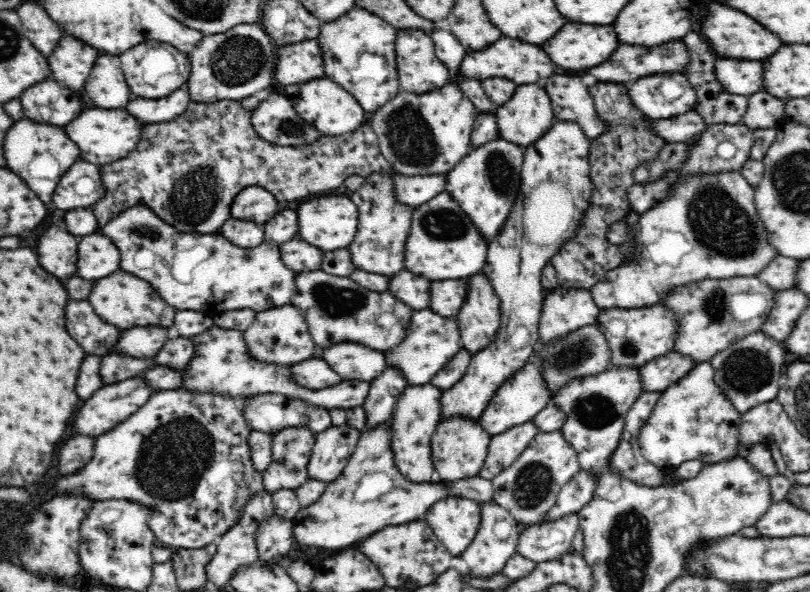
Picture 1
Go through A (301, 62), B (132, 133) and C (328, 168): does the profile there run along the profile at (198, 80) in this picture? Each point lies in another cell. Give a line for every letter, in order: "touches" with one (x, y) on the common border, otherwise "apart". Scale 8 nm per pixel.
A: touches (275, 61)
B: apart
C: touches (213, 101)

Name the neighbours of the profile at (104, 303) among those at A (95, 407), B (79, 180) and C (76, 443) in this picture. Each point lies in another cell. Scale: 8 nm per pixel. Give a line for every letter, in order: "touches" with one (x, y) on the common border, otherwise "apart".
A: apart
B: apart
C: apart

